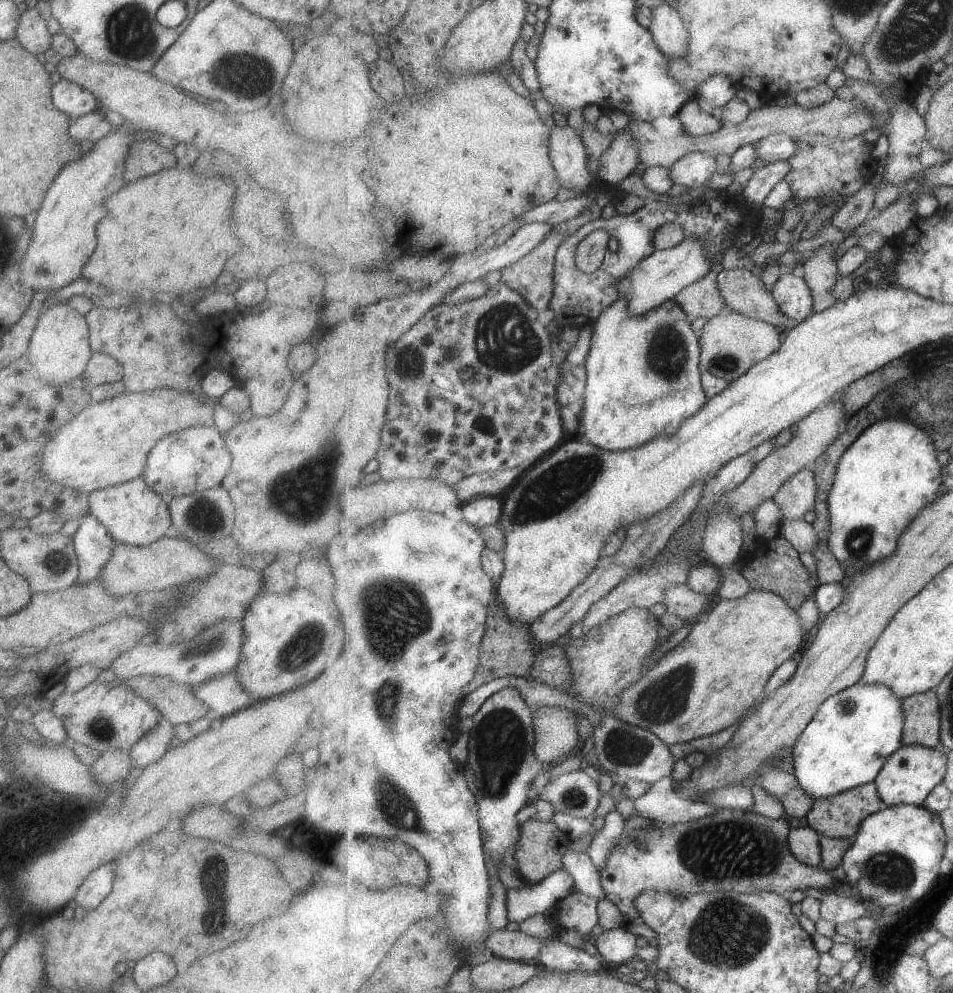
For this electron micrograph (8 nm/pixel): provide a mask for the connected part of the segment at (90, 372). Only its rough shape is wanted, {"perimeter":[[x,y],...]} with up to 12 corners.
{"perimeter":[[92,351],[82,378],[90,385],[119,382],[123,368],[105,353]]}

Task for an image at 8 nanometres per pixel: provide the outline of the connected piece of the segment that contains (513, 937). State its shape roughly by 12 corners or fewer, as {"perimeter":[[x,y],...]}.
{"perimeter":[[493,928],[486,946],[498,957],[531,963],[542,939]]}

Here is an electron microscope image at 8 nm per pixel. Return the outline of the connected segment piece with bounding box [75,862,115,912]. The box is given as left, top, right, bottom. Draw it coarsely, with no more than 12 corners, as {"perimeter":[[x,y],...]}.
{"perimeter":[[115,862],[98,866],[79,886],[75,902],[91,912],[112,887]]}

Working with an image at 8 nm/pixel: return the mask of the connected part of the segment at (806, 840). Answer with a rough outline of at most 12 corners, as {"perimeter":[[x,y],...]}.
{"perimeter":[[809,824],[791,829],[789,848],[805,865],[822,862],[821,836]]}

